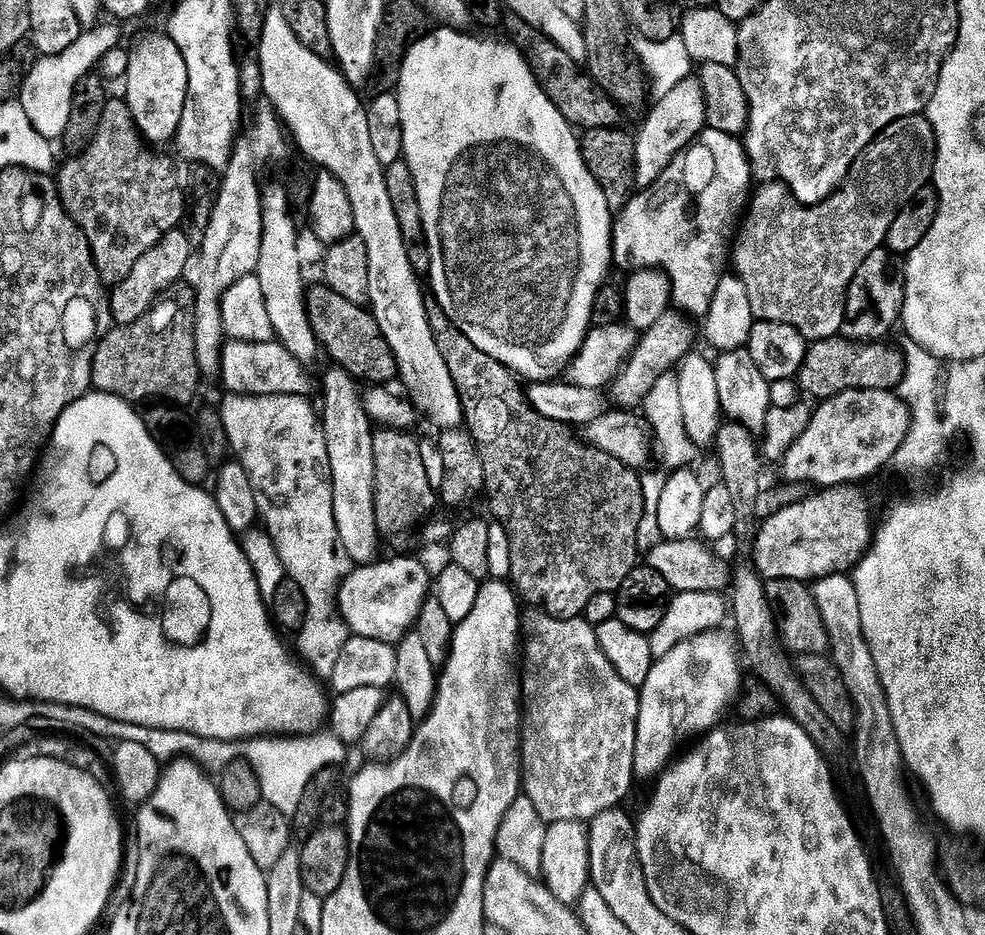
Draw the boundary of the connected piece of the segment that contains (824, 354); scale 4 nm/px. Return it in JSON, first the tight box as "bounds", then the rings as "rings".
{"bounds":[798,335,906,400],"rings":[[[843,335],[813,341],[798,373],[798,381],[808,394],[806,396],[814,396],[816,400],[837,396],[849,382],[857,379],[865,379],[871,387],[877,389],[892,390],[899,387],[906,370],[905,349],[899,345],[879,350],[877,346],[879,345],[872,340],[863,342]]]}

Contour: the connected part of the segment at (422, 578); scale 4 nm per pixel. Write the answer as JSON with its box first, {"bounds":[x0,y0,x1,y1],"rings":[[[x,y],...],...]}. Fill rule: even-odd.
{"bounds":[339,554,432,645],"rings":[[[396,554],[388,560],[355,567],[340,587],[339,611],[346,619],[351,633],[375,637],[398,645],[417,625],[426,599],[432,590],[432,579],[419,557]]]}

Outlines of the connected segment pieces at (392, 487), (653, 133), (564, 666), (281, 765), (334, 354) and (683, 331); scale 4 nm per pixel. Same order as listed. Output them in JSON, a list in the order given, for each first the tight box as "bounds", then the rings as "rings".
[{"bounds":[373,427,438,550],"rings":[[[381,427],[373,431],[374,450],[374,510],[381,537],[396,550],[408,550],[416,527],[435,510],[438,492],[434,480],[428,477],[428,464],[424,452],[411,431]]]},{"bounds":[635,75,708,189],"rings":[[[697,75],[685,77],[678,86],[663,93],[658,99],[656,110],[647,116],[635,137],[636,186],[639,189],[655,185],[671,161],[689,147],[708,124],[705,90]]]},{"bounds":[520,610,640,825],"rings":[[[537,610],[525,611],[522,616],[522,735],[520,738],[520,754],[522,757],[522,788],[534,802],[538,814],[544,823],[550,825],[560,819],[574,819],[591,822],[595,816],[611,810],[615,804],[620,804],[628,796],[632,788],[634,773],[634,746],[636,745],[636,719],[640,713],[640,698],[637,689],[627,684],[617,672],[616,667],[608,660],[607,654],[600,649],[596,637],[596,628],[588,625],[584,618],[561,618],[550,613]]]},{"bounds":[238,732,349,818],"rings":[[[330,732],[311,737],[252,737],[239,741],[238,747],[241,759],[258,774],[261,799],[289,818],[299,813],[306,786],[327,768],[338,767],[349,752],[347,744]]]},{"bounds":[318,290,399,385],"rings":[[[334,290],[330,294],[328,304],[330,304],[330,308],[328,308],[330,312],[326,314],[326,316],[328,316],[326,324],[328,324],[328,326],[326,326],[326,330],[322,330],[322,336],[318,341],[323,351],[325,353],[327,351],[329,356],[334,360],[332,362],[344,369],[349,376],[357,381],[363,382],[363,380],[368,380],[366,382],[373,385],[387,385],[393,383],[394,381],[392,380],[396,380],[399,377],[397,358],[395,354],[393,354],[388,340],[386,340],[383,332],[380,330],[380,326],[378,326],[377,320],[375,320],[371,311],[361,304],[350,302],[348,298]]]},{"bounds":[608,308,698,410],"rings":[[[669,308],[664,316],[661,316],[648,330],[643,331],[632,357],[625,365],[624,374],[614,379],[608,388],[615,407],[636,410],[643,405],[656,380],[675,369],[683,358],[693,351],[696,336],[698,340],[698,328],[697,325],[695,328],[693,323],[695,321],[685,313]]]}]

